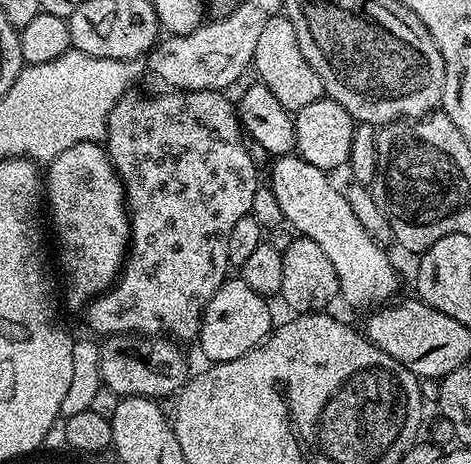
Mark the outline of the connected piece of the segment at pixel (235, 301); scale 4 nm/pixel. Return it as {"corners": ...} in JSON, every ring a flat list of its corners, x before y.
{"corners":[[228,278,210,296,210,300,202,309,200,331,197,343,202,343,202,352,207,361,219,364,232,358,240,358,240,354,248,354,257,344,262,343,272,331,270,324,270,308,267,297,256,294,240,278]]}

